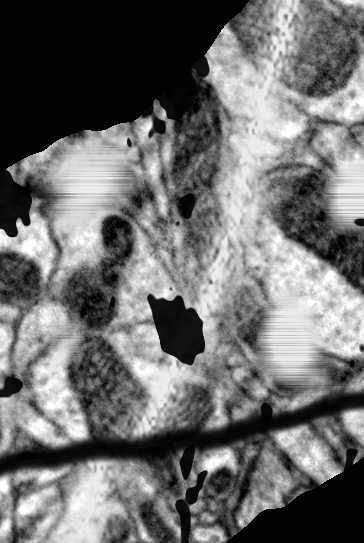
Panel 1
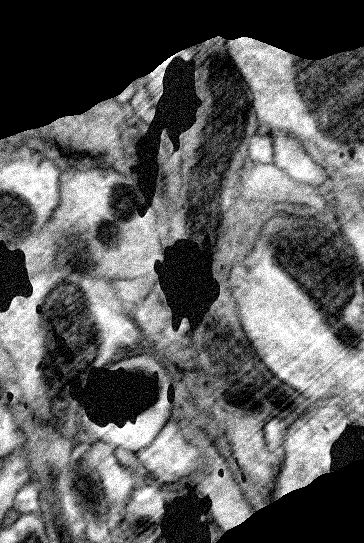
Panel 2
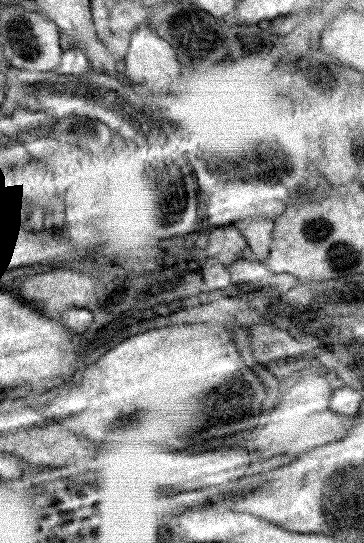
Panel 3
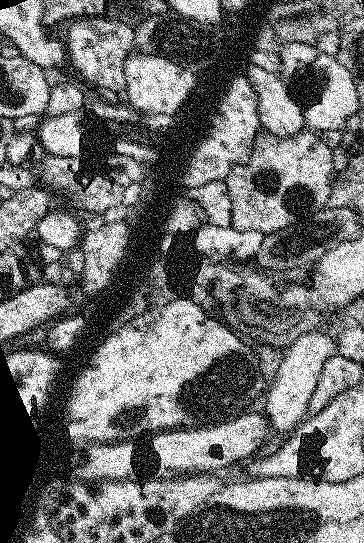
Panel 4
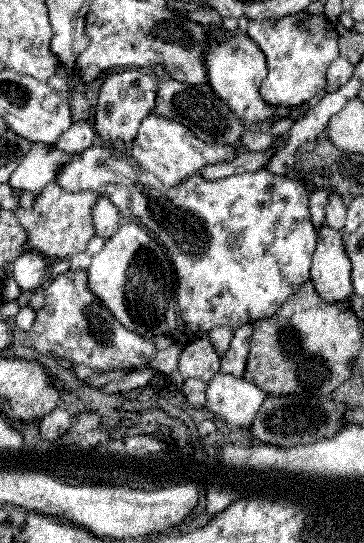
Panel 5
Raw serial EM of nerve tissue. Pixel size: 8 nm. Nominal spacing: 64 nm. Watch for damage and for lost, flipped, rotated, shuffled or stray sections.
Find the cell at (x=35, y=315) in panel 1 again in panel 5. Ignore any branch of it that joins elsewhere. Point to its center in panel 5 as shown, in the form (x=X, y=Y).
(x=330, y=268)

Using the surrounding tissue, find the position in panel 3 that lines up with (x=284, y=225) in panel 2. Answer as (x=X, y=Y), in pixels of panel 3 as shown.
(x=267, y=396)

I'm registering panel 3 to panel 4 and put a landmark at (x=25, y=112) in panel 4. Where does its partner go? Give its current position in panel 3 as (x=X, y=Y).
(x=32, y=66)

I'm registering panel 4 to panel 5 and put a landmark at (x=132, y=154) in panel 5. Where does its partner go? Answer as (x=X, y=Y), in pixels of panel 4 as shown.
(x=130, y=105)

